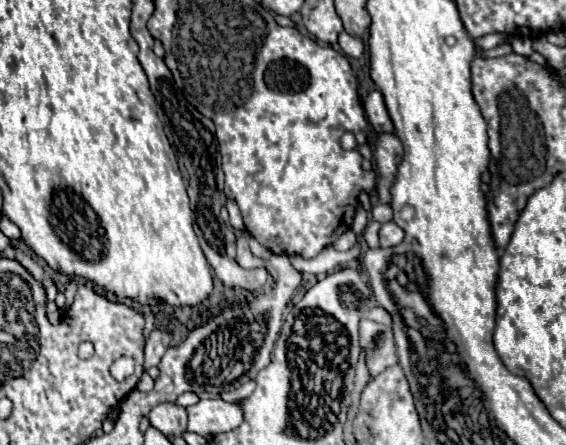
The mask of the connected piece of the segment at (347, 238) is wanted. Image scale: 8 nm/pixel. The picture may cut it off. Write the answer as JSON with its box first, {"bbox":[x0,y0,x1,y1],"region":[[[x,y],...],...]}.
{"bbox":[332,230,356,250],"region":[[[348,230],[348,232],[344,232],[332,246],[334,246],[336,250],[350,250],[354,244],[356,244],[356,236],[354,236],[352,230]]]}

